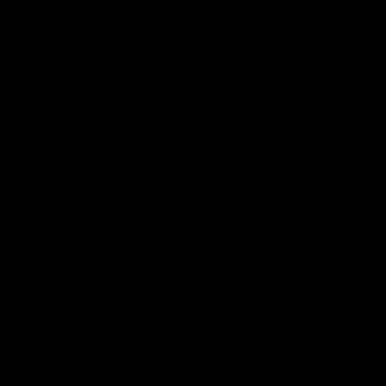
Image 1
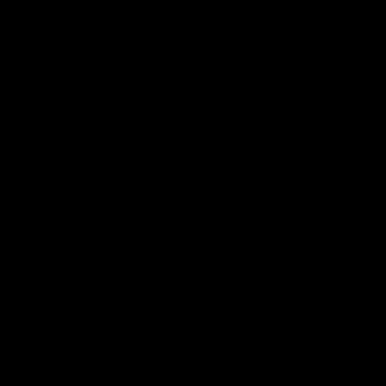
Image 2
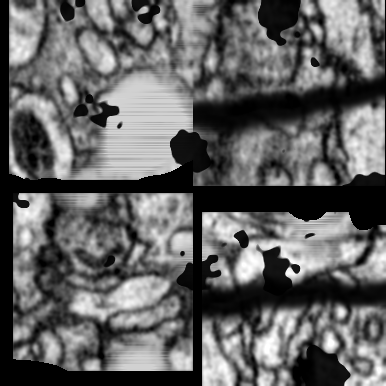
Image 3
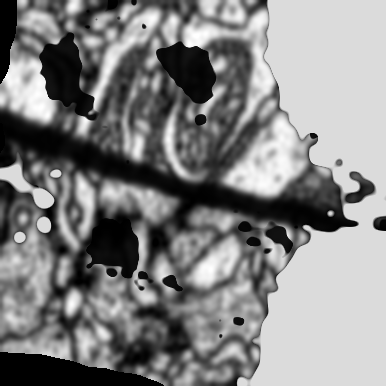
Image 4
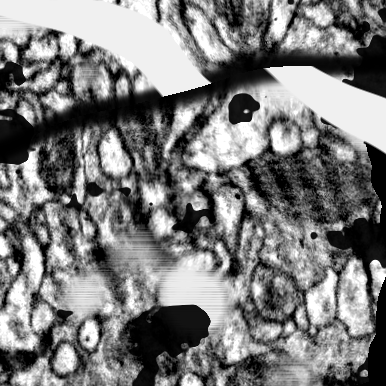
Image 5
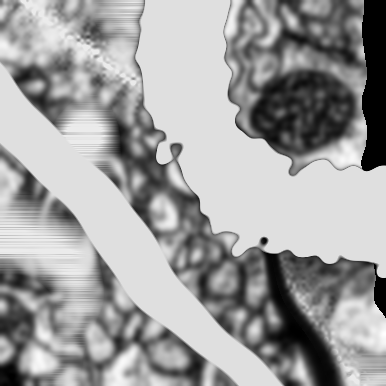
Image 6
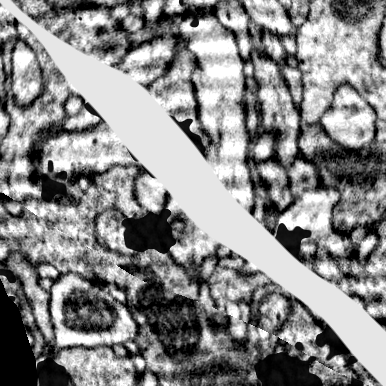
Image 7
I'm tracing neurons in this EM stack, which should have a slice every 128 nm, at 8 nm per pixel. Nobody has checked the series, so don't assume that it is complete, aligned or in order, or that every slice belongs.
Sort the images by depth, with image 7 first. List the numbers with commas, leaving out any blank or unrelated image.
7, 5, 4, 6, 3

